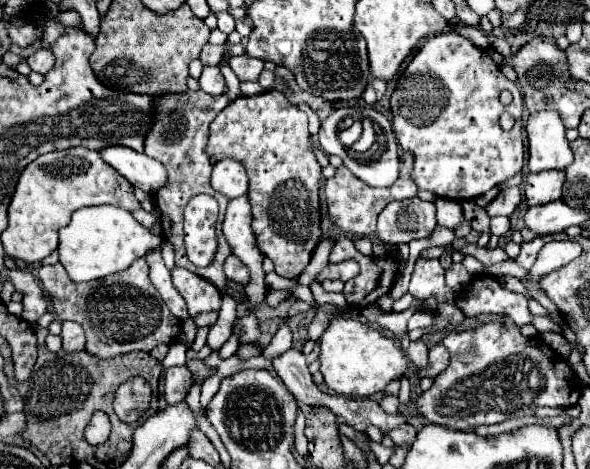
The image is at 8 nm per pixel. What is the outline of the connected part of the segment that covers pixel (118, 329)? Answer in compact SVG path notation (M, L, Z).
M135 259L133 265L121 273L79 285L69 281L61 263L41 265L39 279L51 297L55 315L61 321L77 321L85 329L89 353L99 359L111 359L131 351L151 351L147 349L149 341L155 341L157 345L161 341L177 339L177 327L181 327L181 321L169 313L161 295L151 285L147 263L143 259Z

